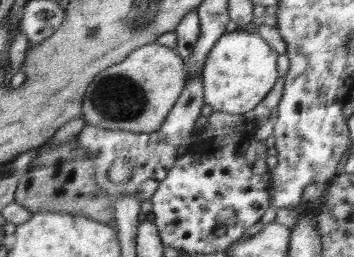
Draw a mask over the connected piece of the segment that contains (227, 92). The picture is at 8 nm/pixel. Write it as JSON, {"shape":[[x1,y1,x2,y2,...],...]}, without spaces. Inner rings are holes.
{"shape":[[240,28,226,32,207,54,201,71,205,107,241,116,255,109,273,89,278,79,278,55,256,29]]}

